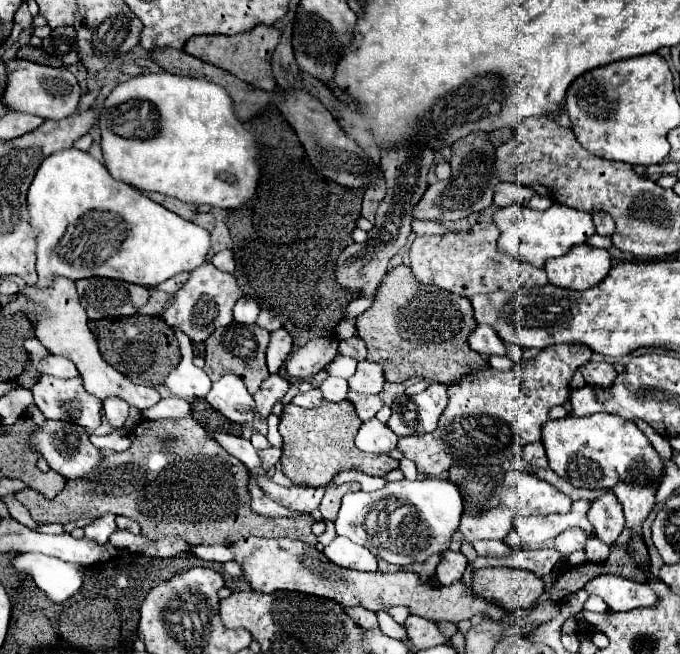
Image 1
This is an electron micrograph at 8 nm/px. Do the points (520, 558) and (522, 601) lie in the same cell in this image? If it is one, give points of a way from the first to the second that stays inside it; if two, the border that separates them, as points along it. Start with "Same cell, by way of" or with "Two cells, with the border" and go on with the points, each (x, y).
Two cells, with the border (475, 570), (486, 567), (514, 566), (522, 568), (523, 570), (530, 570), (531, 572), (533, 572), (533, 574), (536, 574), (537, 576), (541, 577)

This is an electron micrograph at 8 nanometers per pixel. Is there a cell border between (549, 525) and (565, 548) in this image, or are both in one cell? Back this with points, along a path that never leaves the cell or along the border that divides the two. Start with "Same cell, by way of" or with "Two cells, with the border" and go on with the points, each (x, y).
Two cells, with the border (554, 540), (561, 532), (566, 532), (569, 528), (574, 527), (581, 527), (585, 532), (592, 534)

